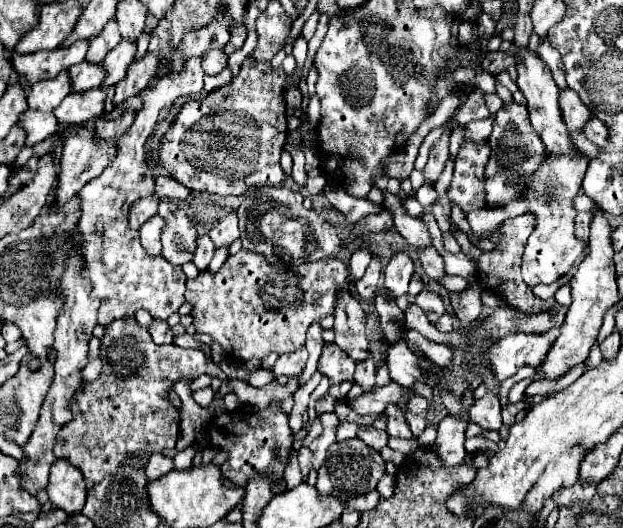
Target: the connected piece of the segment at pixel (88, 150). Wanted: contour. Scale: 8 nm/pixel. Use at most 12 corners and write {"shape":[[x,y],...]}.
{"shape":[[80,129],[66,137],[56,185],[64,207],[116,149]]}

